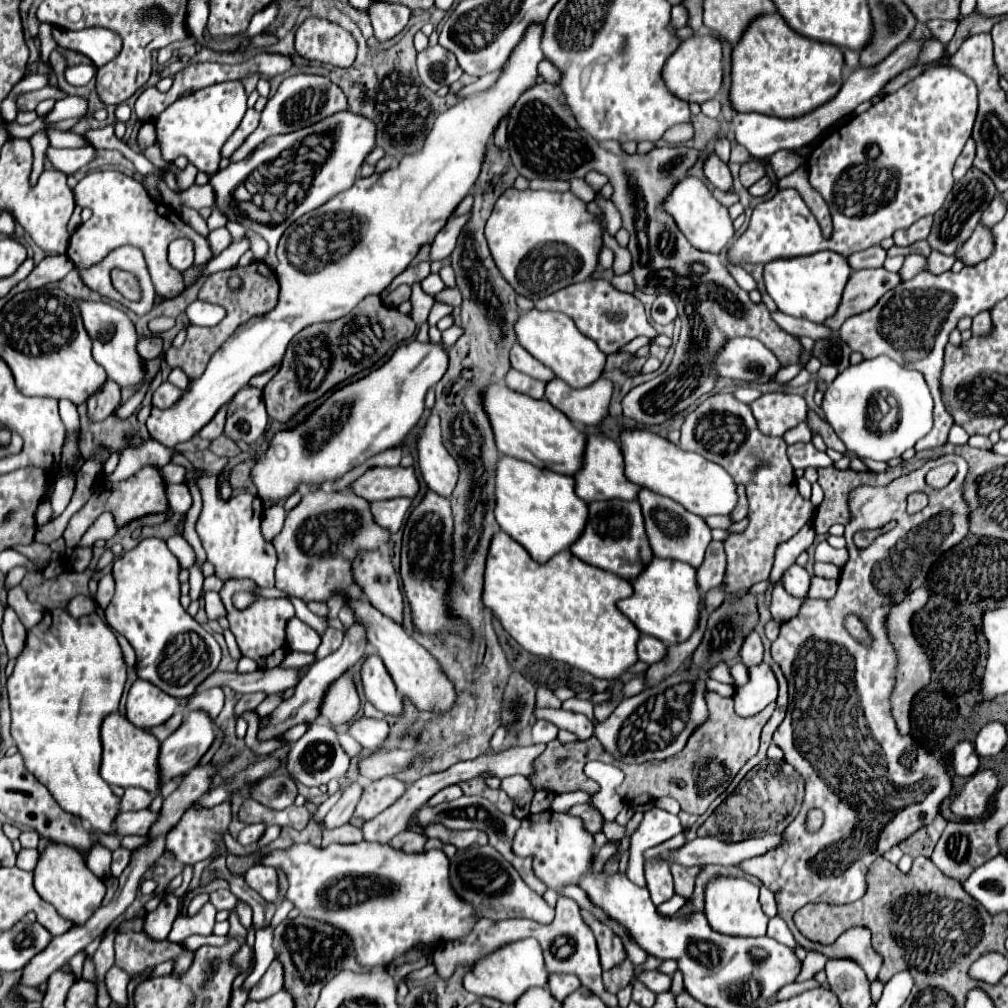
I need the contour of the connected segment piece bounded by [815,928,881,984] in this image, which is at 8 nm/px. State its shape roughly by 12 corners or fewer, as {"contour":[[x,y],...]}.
{"contour":[[853,928],[831,946],[815,952],[849,958],[865,970],[869,984],[881,968],[881,956],[871,948],[871,934]]}

